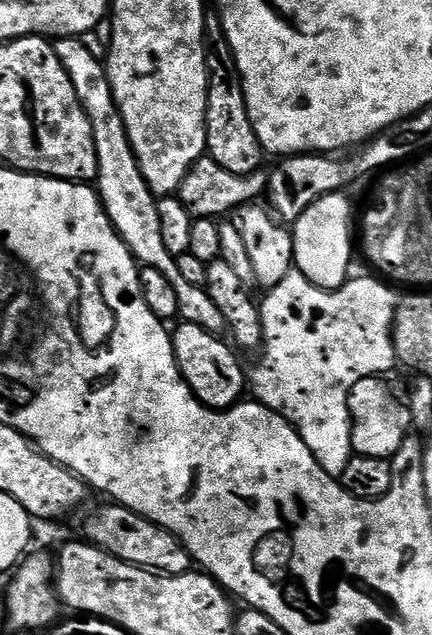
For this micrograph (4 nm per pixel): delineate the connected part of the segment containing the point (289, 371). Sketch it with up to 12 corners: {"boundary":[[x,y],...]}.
{"boundary":[[293,268],[259,303],[255,401],[333,476],[358,380],[398,366],[398,294]]}

